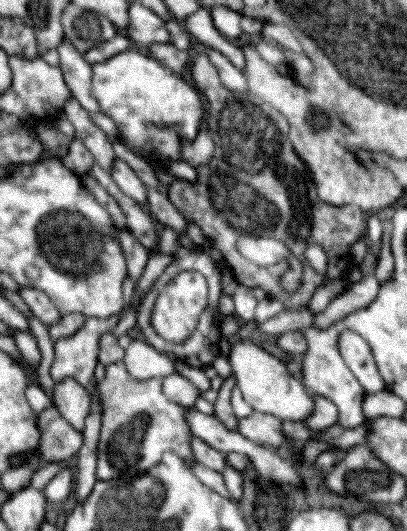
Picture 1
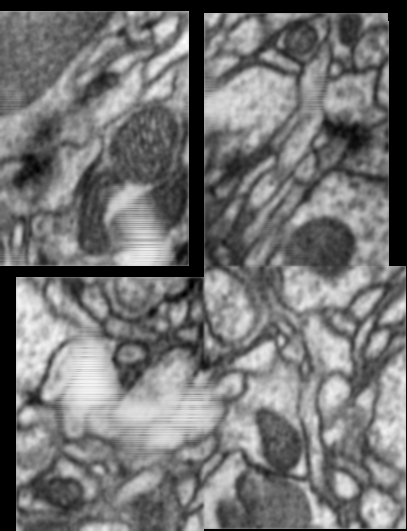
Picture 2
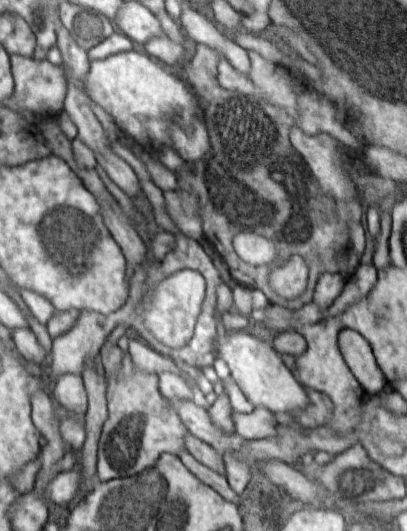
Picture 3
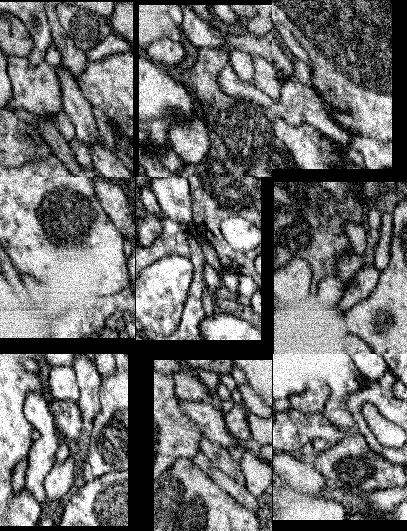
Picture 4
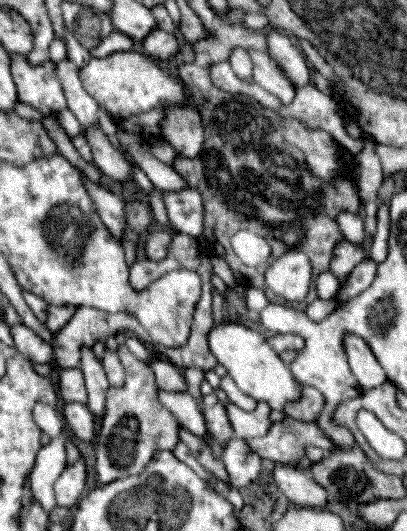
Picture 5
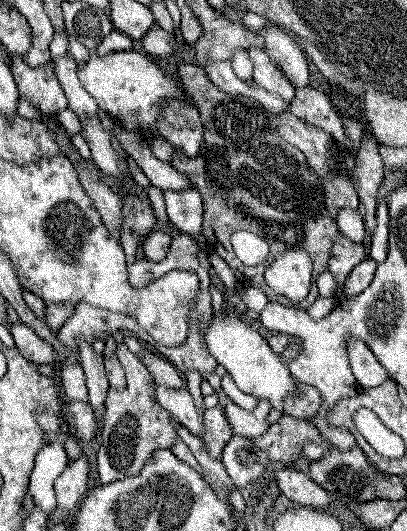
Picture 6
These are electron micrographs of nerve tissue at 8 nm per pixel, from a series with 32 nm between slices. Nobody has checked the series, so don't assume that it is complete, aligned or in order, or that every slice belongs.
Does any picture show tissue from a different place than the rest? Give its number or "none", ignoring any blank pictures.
none

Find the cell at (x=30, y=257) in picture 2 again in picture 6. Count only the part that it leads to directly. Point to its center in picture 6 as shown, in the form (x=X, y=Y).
(x=351, y=224)

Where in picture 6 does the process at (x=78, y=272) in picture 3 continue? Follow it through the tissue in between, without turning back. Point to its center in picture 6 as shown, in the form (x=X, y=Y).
(x=39, y=216)

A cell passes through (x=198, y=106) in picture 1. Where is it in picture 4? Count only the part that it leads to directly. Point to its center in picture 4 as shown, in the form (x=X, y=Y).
(x=145, y=102)

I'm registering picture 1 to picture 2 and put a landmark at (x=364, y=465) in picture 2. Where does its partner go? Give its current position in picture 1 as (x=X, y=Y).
(x=40, y=467)

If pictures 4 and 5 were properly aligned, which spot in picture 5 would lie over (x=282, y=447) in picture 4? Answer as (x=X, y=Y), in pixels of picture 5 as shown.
(x=281, y=458)

